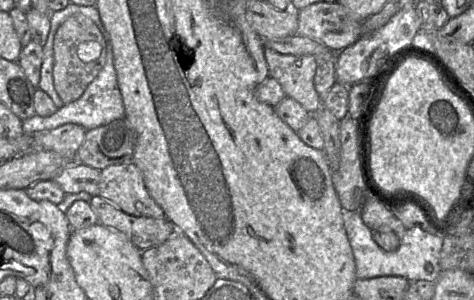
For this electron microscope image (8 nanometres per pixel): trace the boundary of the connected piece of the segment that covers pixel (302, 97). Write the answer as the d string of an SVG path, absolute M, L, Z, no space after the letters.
M264 47L269 77L275 79L286 96L297 101L309 114L322 108L313 79L316 61L313 55L290 55Z

